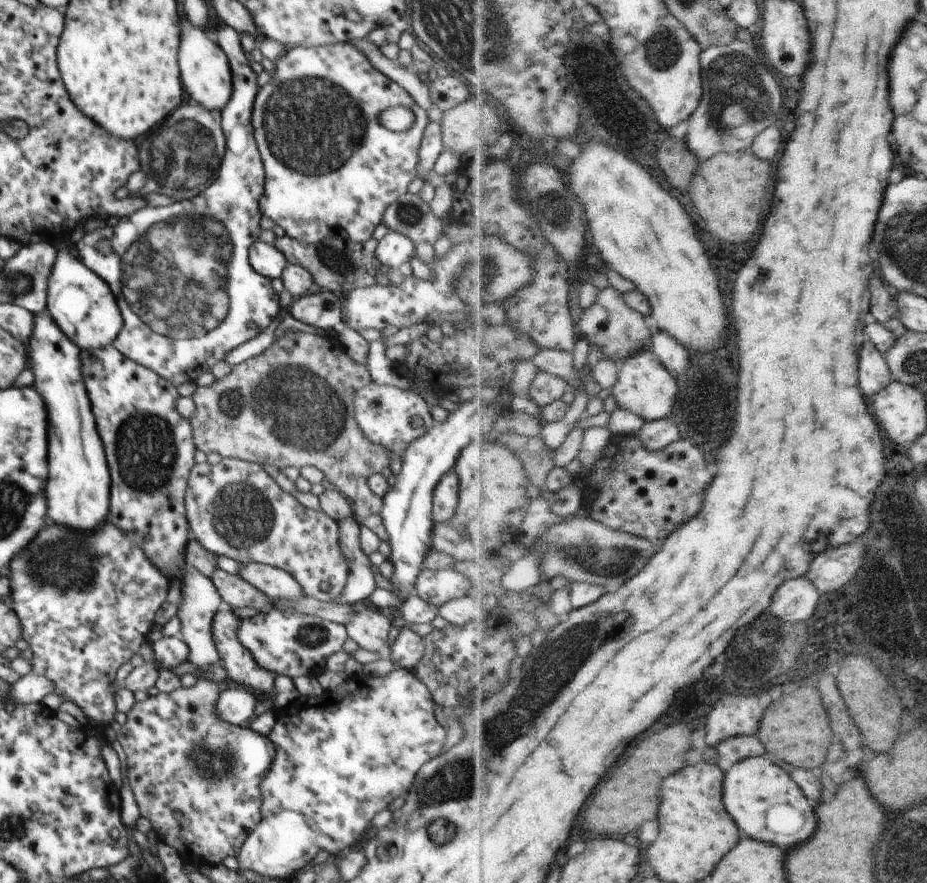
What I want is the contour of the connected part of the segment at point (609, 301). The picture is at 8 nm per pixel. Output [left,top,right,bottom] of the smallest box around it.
[577,286,654,365]

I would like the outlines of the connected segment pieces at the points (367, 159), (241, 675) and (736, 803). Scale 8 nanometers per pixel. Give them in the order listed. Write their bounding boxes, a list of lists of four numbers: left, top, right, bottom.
[[252,43,430,245],[212,609,276,693],[724,756,819,850]]

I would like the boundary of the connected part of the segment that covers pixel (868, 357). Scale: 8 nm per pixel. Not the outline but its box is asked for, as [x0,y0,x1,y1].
[862,342,893,396]

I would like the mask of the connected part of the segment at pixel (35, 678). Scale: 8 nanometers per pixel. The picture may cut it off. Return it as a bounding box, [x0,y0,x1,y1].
[4,673,54,708]

